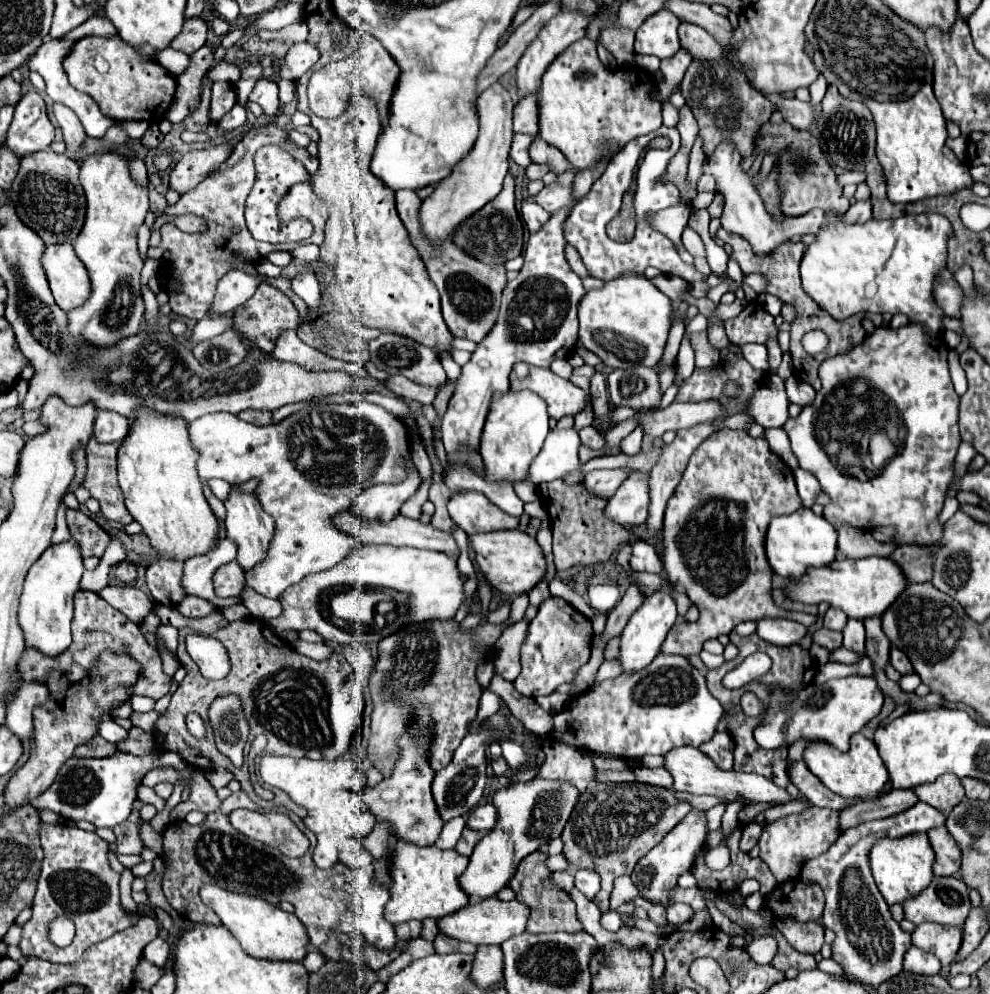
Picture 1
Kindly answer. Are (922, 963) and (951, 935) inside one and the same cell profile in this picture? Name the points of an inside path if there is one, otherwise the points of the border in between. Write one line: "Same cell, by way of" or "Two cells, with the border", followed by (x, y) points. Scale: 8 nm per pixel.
Two cells, with the border (912, 945), (916, 946), (917, 948), (921, 948), (921, 950), (924, 950), (926, 953), (934, 954), (940, 960), (940, 967), (942, 969)

